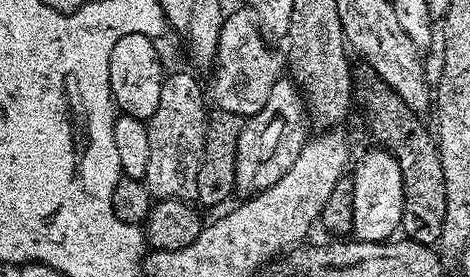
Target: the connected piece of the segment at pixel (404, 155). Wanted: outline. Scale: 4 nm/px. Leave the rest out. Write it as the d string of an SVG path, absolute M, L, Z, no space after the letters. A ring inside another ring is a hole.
M365 71L355 85L355 101L369 116L369 125L380 144L393 154L403 175L403 211L400 232L410 241L436 246L443 231L447 195L443 188L443 163L439 159L434 134L420 121L418 114L403 103L395 90L376 73ZM361 81L361 82L360 82ZM405 232L405 233L404 233Z

